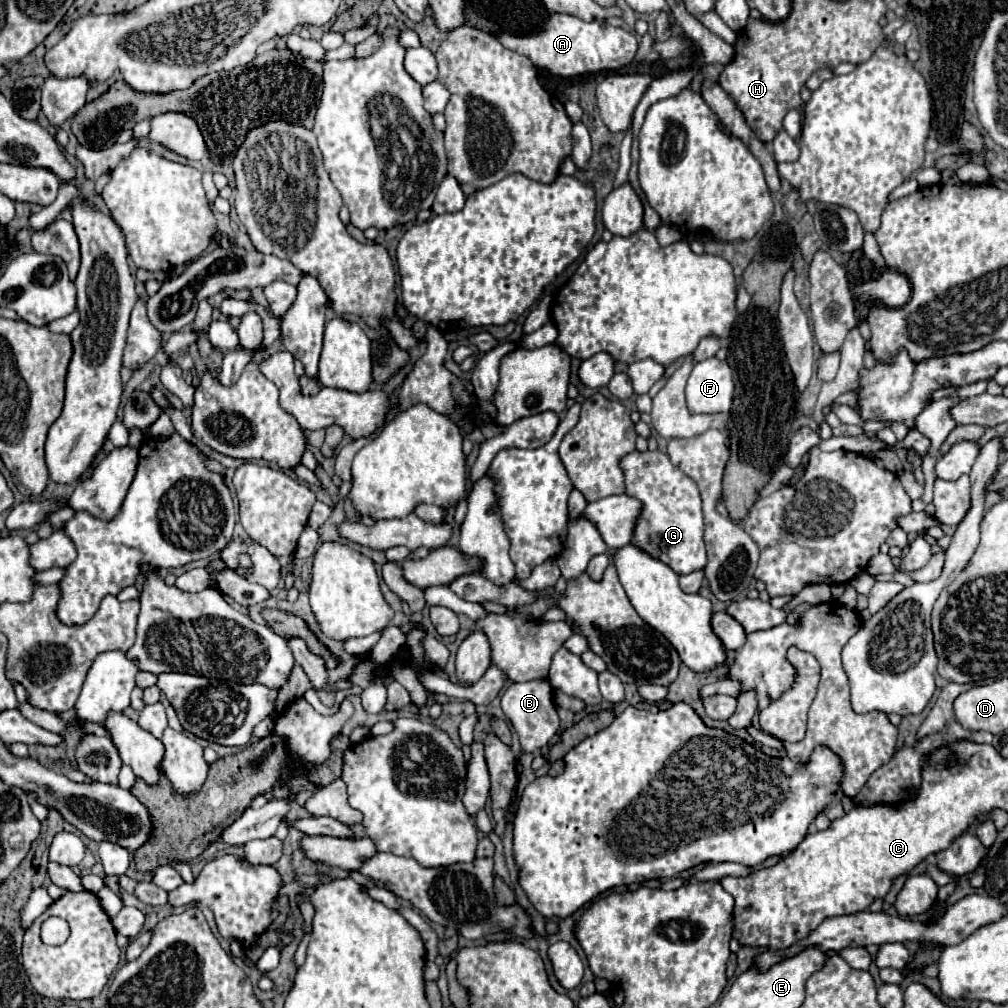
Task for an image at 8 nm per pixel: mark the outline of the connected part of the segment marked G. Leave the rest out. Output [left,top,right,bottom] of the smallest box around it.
[619,451,707,575]

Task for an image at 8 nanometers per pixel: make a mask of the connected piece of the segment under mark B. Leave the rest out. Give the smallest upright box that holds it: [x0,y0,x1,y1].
[501,681,559,753]

